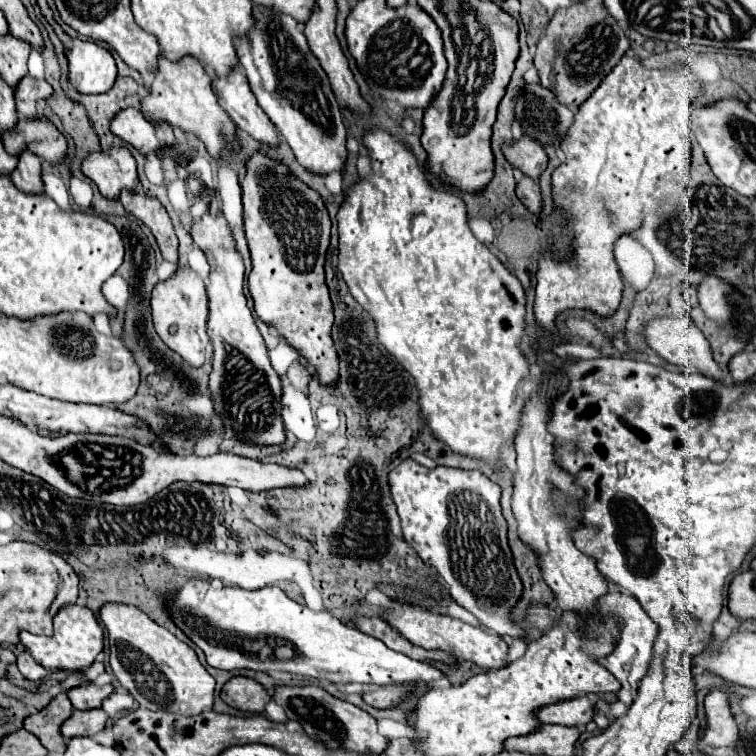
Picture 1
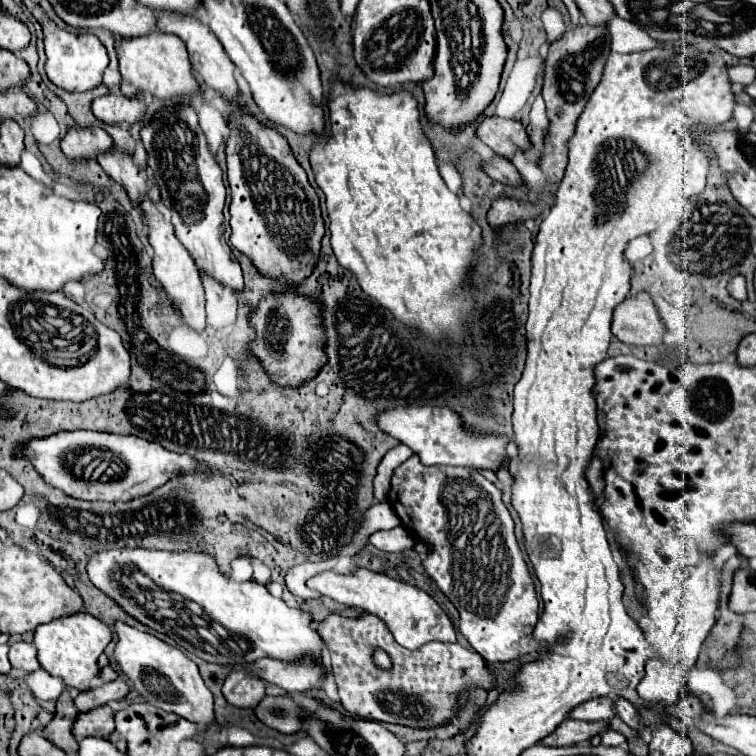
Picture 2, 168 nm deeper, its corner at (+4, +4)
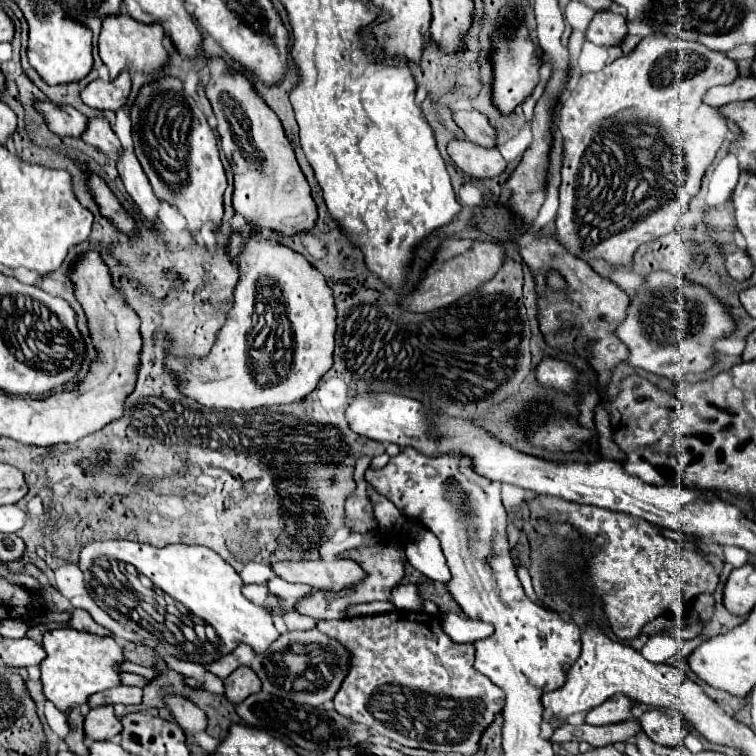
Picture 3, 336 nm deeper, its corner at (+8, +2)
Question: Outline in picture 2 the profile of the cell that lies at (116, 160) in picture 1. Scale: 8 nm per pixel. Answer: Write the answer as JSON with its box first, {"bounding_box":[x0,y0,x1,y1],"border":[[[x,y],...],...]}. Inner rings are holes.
{"bounding_box":[62,124,112,160],"border":[[[96,124],[96,126],[74,126],[62,138],[62,150],[70,160],[78,158],[96,158],[96,154],[112,148],[112,138]]]}

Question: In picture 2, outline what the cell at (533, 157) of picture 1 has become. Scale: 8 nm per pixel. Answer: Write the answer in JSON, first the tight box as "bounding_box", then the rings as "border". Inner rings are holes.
{"bounding_box":[476,116,530,158],"border":[[[484,116],[478,120],[476,136],[488,144],[498,156],[510,158],[516,150],[530,148],[530,140],[520,122],[500,118],[500,116]]]}

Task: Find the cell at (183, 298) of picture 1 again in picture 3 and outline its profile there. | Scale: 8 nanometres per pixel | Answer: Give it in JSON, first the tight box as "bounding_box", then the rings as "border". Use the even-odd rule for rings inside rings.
{"bounding_box":[118,152,160,238],"border":[[[122,152],[120,160],[118,160],[118,172],[120,172],[120,178],[126,186],[126,192],[132,196],[132,200],[140,208],[140,214],[154,226],[156,238],[160,238],[160,234],[156,230],[160,200],[154,196],[152,186],[144,174],[140,162],[136,160],[136,156],[132,152]]]}

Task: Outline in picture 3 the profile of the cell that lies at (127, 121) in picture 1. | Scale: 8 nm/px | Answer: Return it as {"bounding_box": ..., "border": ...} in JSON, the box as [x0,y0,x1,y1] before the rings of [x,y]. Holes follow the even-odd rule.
{"bounding_box":[82,70,132,112],"border":[[[126,70],[112,82],[94,80],[82,90],[82,102],[100,112],[106,112],[106,110],[116,112],[128,102],[130,86],[132,86],[132,82],[130,82],[130,74]]]}

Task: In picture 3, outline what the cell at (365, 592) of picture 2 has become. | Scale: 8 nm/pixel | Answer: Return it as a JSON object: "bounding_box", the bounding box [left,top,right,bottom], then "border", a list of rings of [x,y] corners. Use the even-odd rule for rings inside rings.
{"bounding_box":[272,558,366,592],"border":[[[338,558],[338,560],[308,560],[308,562],[276,562],[272,564],[274,572],[288,582],[308,584],[316,590],[340,592],[342,588],[358,584],[366,578],[366,572],[358,562]]]}

